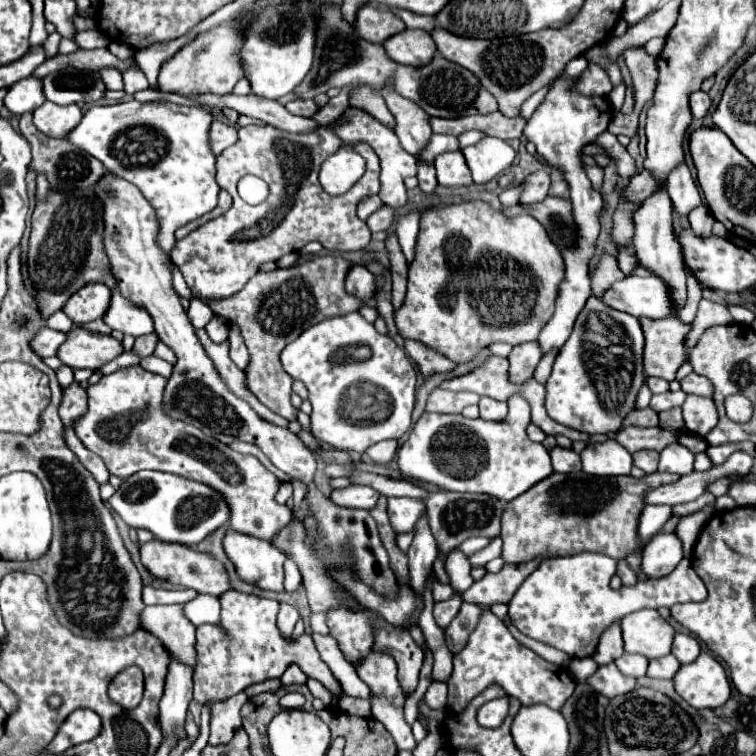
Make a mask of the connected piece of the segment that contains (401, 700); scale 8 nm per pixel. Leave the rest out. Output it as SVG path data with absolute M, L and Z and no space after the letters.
M369 650L369 654L365 658L359 660L359 664L355 666L359 678L369 686L371 690L371 704L373 704L373 718L379 720L387 730L389 734L393 736L395 744L399 750L409 750L413 752L417 742L411 734L411 726L405 722L403 718L403 704L405 704L405 694L399 686L399 680L397 680L397 664L393 660L391 654L383 654L383 652L375 652L375 650Z

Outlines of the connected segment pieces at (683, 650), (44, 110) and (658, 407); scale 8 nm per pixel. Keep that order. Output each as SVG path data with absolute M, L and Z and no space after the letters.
M675 634L675 640L673 640L673 656L681 664L695 662L699 654L701 654L701 644L699 644L697 638L693 638L689 634Z
M45 102L33 112L33 122L35 126L53 138L65 138L69 130L73 130L81 122L83 114L79 106L59 106L55 102Z
M679 390L679 392L663 392L663 394L657 394L651 398L651 408L655 412L665 412L665 410L671 410L675 406L681 406L685 402L685 394Z

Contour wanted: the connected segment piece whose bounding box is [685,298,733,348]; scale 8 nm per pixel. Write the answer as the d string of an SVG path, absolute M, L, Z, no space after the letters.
M701 298L697 316L695 316L695 320L693 320L693 324L691 324L691 330L689 330L689 334L687 334L687 342L685 342L687 348L693 348L693 346L697 344L697 340L699 340L699 336L701 336L707 328L711 328L711 326L715 326L715 324L729 324L729 322L733 322L733 318L731 318L731 314L729 314L729 310L727 310L725 306Z

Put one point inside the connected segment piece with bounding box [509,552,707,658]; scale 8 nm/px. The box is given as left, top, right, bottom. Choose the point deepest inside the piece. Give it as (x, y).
(560, 597)

